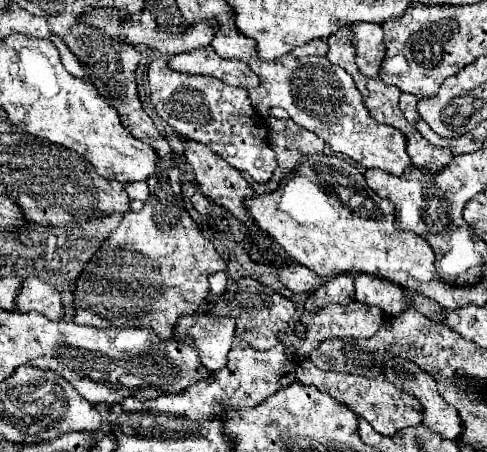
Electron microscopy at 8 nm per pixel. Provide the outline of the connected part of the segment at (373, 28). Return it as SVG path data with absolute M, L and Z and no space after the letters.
M352 24L350 42L356 48L356 66L368 78L378 78L380 62L386 56L384 32L380 24Z

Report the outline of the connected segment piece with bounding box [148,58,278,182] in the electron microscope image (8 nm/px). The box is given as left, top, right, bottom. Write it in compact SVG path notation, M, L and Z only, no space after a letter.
M156 58L150 64L148 82L152 104L176 134L210 146L220 158L250 176L266 176L266 182L270 180L278 160L268 146L266 120L252 108L246 88L234 88L210 76L176 72L168 68L168 58Z

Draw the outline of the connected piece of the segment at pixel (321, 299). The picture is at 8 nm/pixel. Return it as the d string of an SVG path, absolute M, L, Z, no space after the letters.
M336 276L306 298L304 312L318 312L326 304L350 304L354 300L354 278Z

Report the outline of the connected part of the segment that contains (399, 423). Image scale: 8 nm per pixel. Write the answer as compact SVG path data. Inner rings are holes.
M308 360L296 366L296 380L304 386L316 386L320 392L326 392L332 398L340 400L384 436L394 436L402 428L422 422L422 404L412 394L396 390L396 386L386 380L368 380L364 376L352 376L346 372L324 372Z

